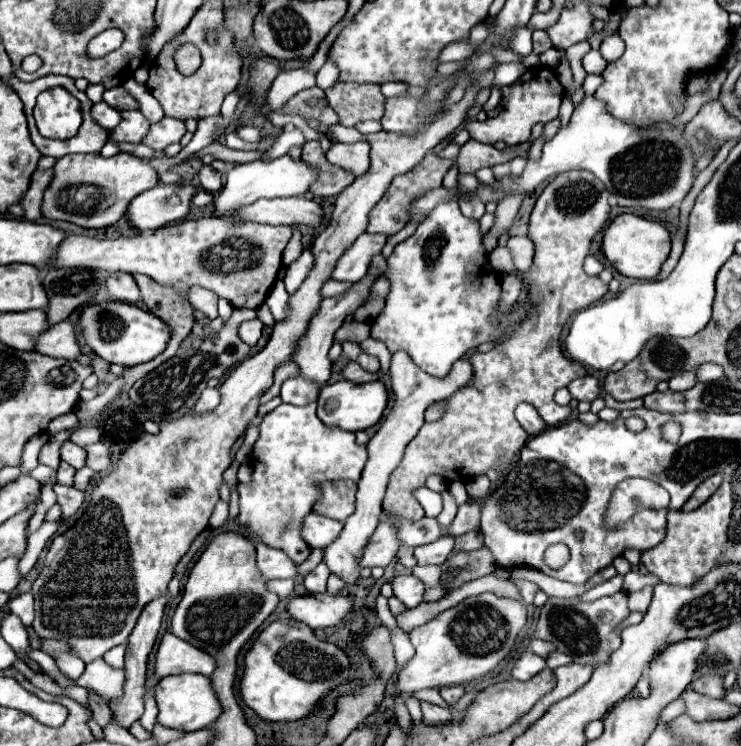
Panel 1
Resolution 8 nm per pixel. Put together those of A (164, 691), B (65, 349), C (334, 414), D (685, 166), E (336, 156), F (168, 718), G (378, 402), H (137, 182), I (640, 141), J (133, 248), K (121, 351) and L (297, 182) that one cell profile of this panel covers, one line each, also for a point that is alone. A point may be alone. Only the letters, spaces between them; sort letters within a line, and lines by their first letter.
A F
B
C G
D I
E
H
J
K
L

